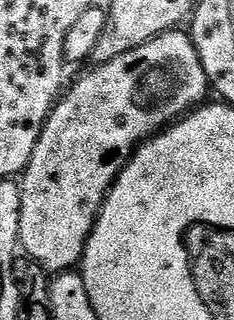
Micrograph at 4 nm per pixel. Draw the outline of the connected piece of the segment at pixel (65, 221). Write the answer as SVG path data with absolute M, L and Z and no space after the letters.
M182 30L165 32L163 36L144 42L144 46L128 50L128 54L120 54L120 58L112 58L112 62L91 69L74 85L71 83L54 105L49 120L42 125L36 150L20 177L20 248L37 267L45 268L50 274L68 272L81 265L86 240L98 220L106 193L118 181L119 174L134 157L139 144L169 128L195 108L205 105L208 100L206 95L212 92L194 41Z

